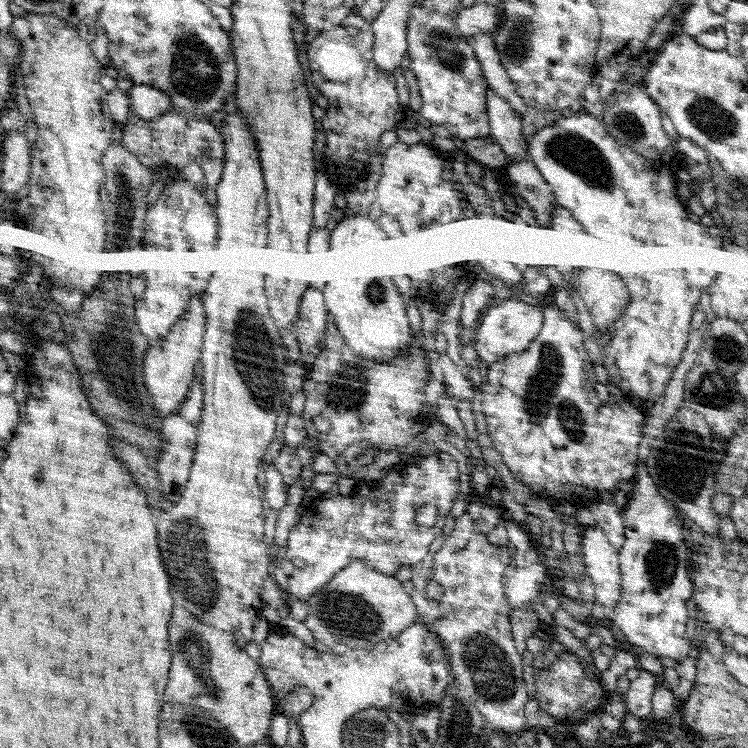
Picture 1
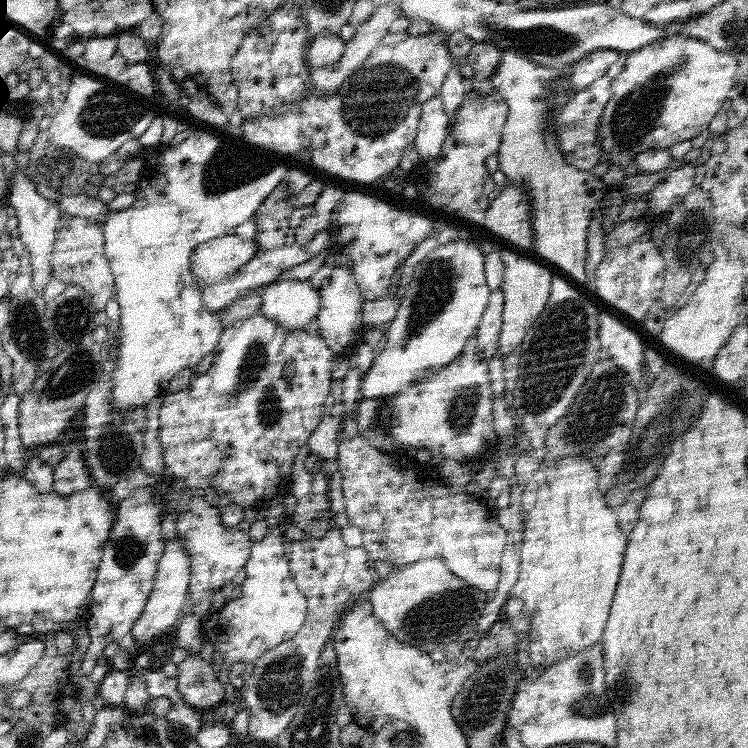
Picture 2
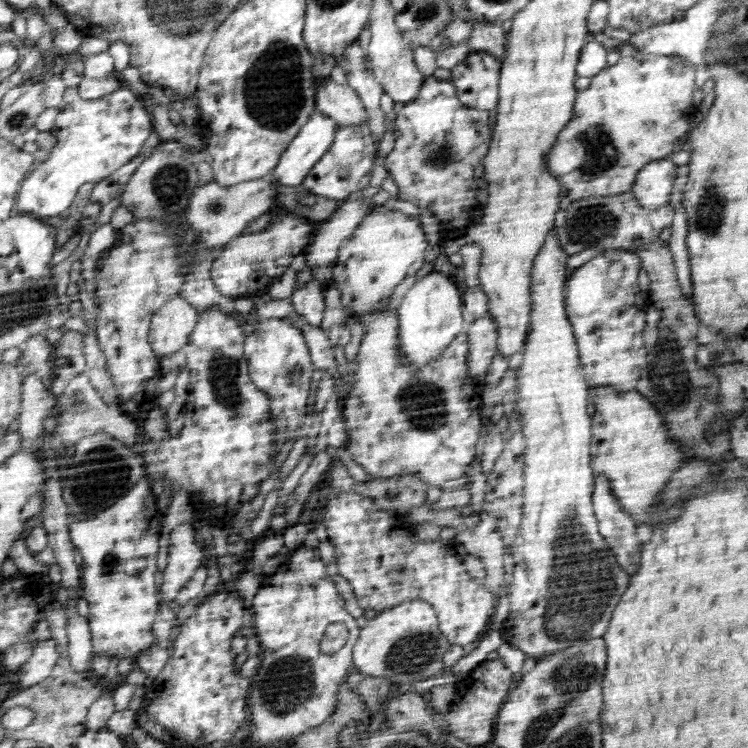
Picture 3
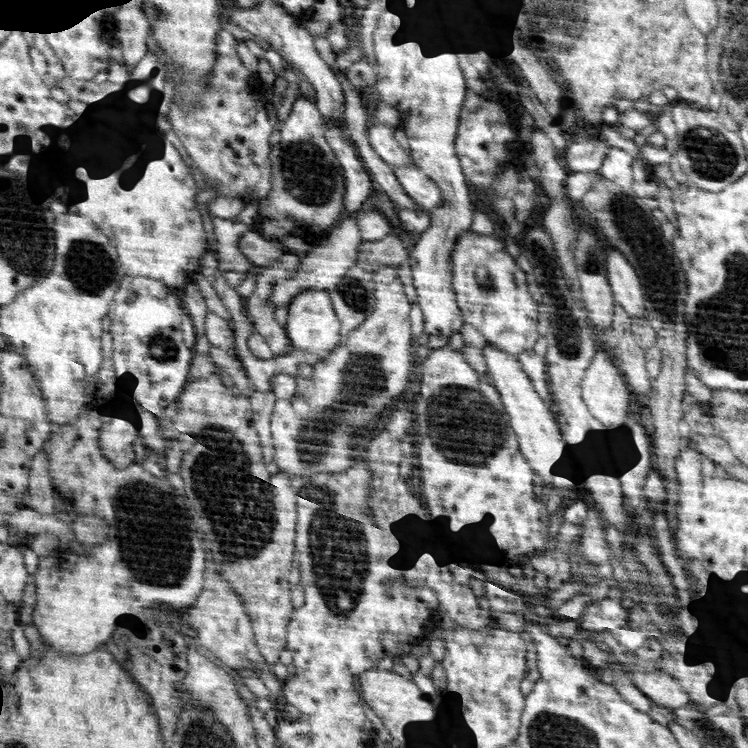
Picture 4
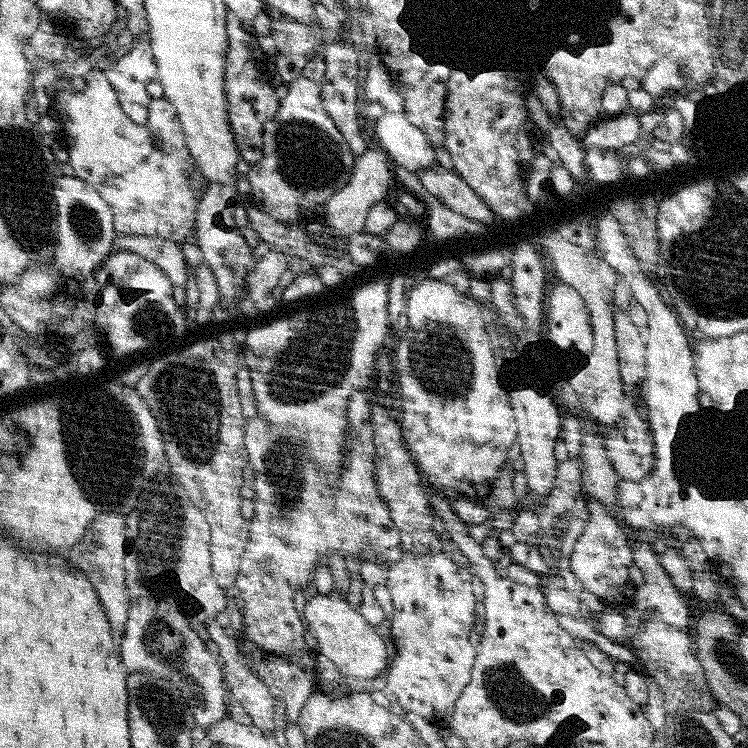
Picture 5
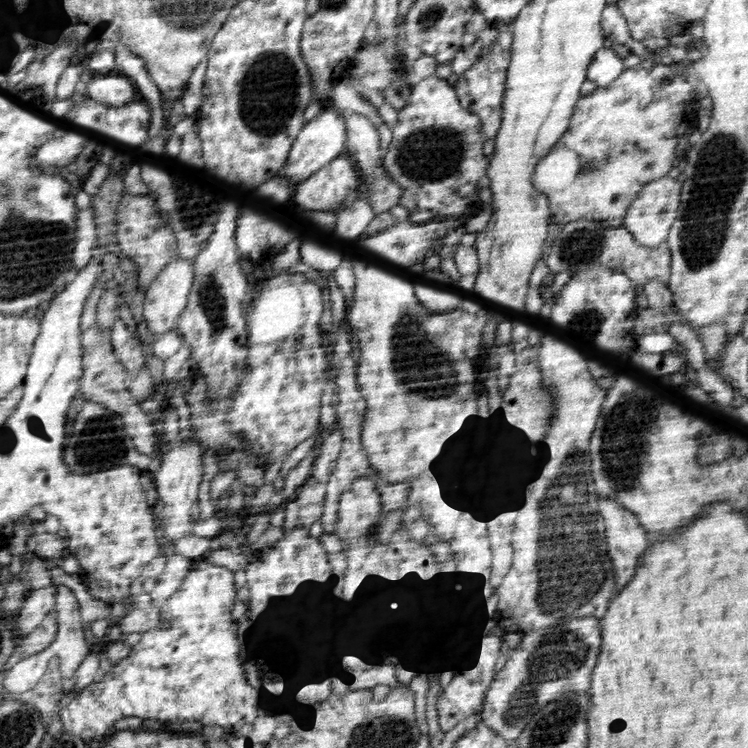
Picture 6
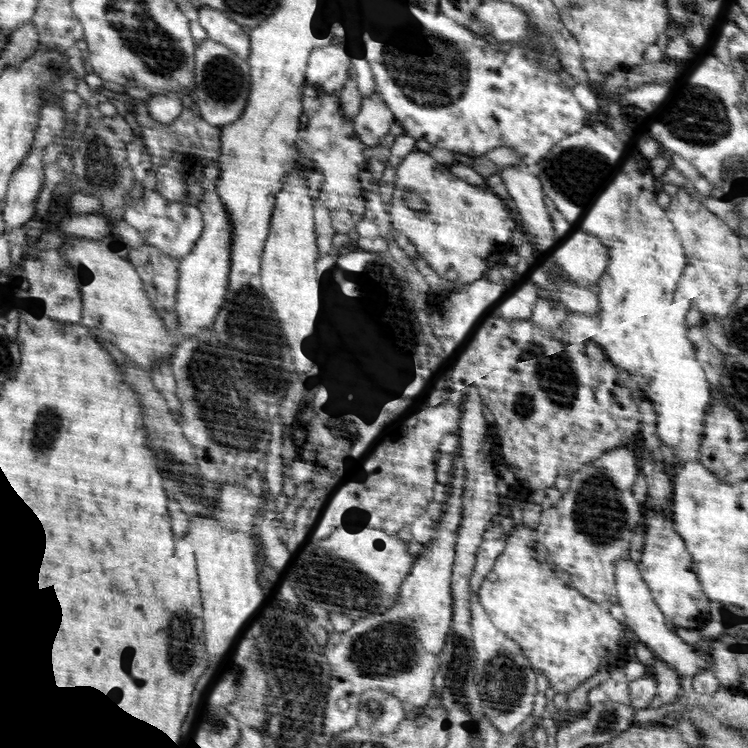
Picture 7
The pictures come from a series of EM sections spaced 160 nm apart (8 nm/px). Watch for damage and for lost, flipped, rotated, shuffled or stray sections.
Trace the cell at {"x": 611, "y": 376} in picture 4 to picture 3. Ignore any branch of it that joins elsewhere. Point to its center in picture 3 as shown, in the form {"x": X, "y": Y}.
{"x": 169, "y": 326}

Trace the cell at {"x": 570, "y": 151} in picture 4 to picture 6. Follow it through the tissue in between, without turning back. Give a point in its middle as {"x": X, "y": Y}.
{"x": 112, "y": 90}

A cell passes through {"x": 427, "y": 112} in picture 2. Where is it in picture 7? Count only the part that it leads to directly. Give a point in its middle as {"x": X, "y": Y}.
{"x": 374, "y": 123}

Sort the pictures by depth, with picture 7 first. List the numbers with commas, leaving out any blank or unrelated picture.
7, 2, 1, 3, 6, 5, 4

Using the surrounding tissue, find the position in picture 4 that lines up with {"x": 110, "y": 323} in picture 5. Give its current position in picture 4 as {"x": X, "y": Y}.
{"x": 116, "y": 349}

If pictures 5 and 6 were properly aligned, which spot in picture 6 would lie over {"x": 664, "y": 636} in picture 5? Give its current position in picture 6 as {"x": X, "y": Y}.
{"x": 60, "y": 617}

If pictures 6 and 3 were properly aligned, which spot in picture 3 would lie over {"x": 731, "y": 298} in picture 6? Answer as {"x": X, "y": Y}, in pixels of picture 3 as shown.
{"x": 743, "y": 271}

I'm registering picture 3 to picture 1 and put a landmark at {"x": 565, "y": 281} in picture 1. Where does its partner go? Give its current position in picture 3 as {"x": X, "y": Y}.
{"x": 220, "y": 300}

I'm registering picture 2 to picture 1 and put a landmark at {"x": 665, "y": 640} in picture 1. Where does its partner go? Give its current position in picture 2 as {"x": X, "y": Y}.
{"x": 115, "y": 622}

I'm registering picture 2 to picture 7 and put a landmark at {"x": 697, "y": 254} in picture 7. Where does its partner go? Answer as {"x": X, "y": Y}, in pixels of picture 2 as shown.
{"x": 99, "y": 242}

